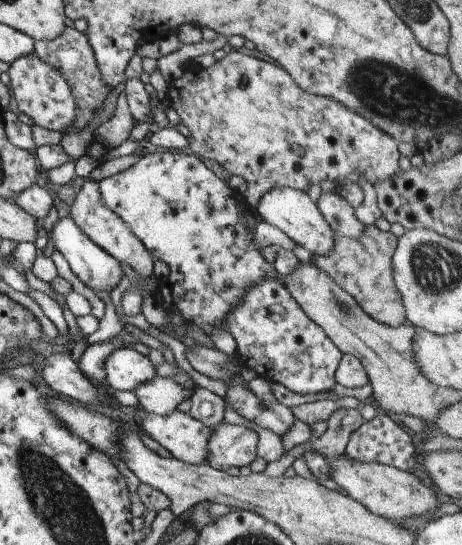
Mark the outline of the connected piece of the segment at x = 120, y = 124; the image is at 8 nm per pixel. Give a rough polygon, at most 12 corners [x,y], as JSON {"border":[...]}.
{"border":[[123,91],[113,115],[93,131],[93,139],[115,148],[133,128]]}

